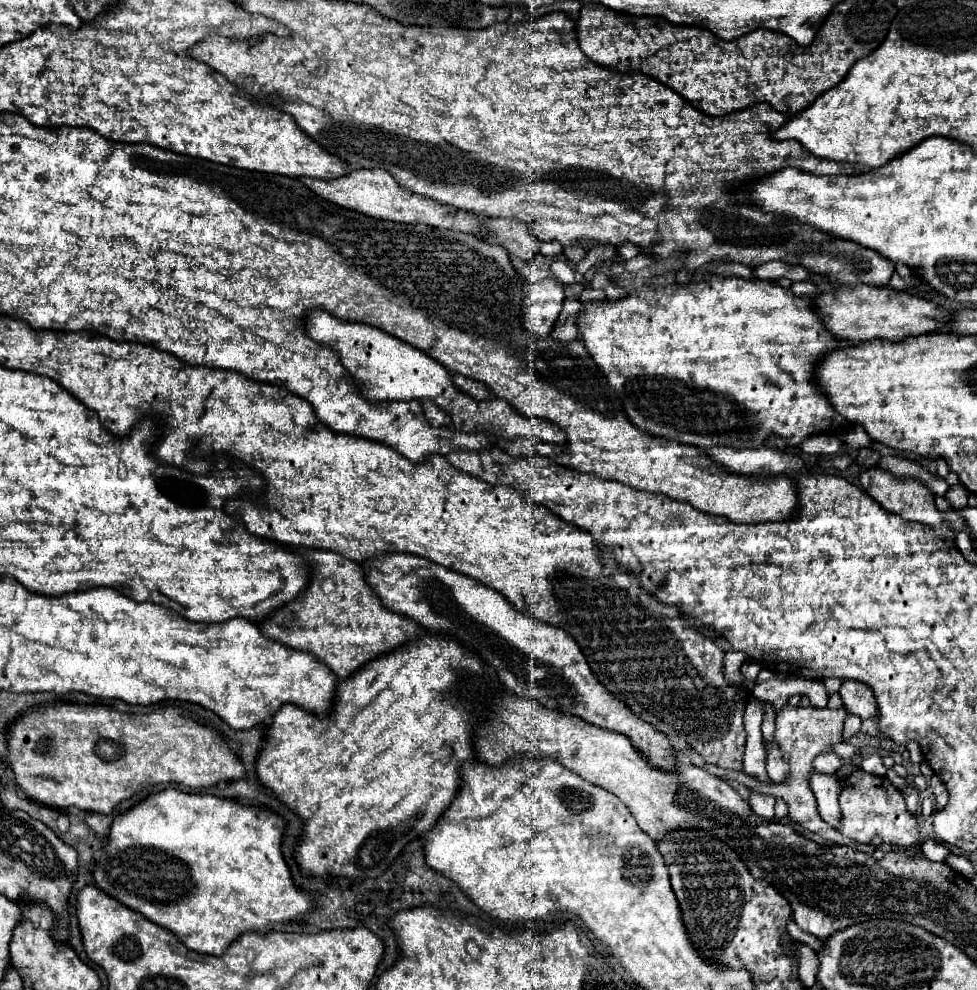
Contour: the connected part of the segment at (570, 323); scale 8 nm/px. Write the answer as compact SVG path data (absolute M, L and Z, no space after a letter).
M568 296L564 300L562 312L550 332L550 336L558 342L572 342L578 338L578 330L576 330L576 316L578 316L578 308L582 306L578 296Z

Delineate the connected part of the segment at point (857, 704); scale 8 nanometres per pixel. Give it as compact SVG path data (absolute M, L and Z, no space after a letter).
M844 680L840 686L840 698L842 698L844 708L850 714L856 714L860 718L876 716L876 700L866 684L854 682L854 680Z

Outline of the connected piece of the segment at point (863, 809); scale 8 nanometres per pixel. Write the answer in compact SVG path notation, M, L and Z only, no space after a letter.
M864 770L852 772L842 782L840 810L842 816L836 830L840 830L846 838L870 844L876 836L880 836L884 842L898 846L914 846L918 842L918 824L914 814L908 812L902 792L898 788L894 790L884 776L866 774Z

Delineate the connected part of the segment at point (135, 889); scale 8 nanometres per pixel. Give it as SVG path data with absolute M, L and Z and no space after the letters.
M166 788L114 818L106 854L96 862L94 884L154 924L174 932L186 948L222 956L244 932L266 934L276 924L302 920L314 908L314 896L298 888L282 856L286 820L276 812L244 806L236 800L210 794L186 794Z

